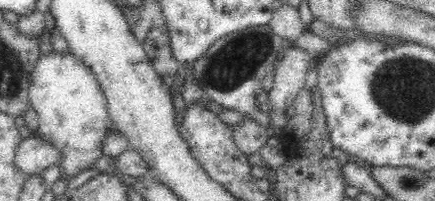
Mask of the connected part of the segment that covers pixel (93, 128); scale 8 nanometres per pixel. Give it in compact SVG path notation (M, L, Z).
M70 52L41 54L32 68L28 92L32 110L38 117L38 135L60 152L61 176L70 178L102 156L102 140L113 125L107 111L107 98L96 75Z

